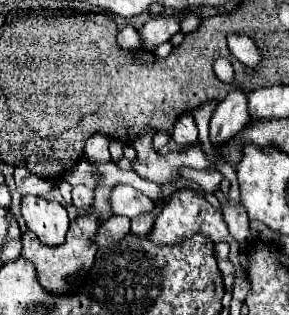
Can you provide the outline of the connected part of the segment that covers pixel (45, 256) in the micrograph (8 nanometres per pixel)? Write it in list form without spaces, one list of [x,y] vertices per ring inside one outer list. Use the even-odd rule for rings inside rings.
[[[81,214],[71,222],[71,228],[67,232],[67,240],[63,246],[43,246],[37,236],[33,232],[25,232],[23,234],[23,250],[21,256],[29,262],[33,262],[35,270],[37,270],[37,280],[41,282],[41,286],[53,294],[67,294],[73,292],[77,288],[77,284],[81,280],[87,278],[93,260],[95,260],[95,232],[97,232],[99,224],[97,218],[91,214]]]

